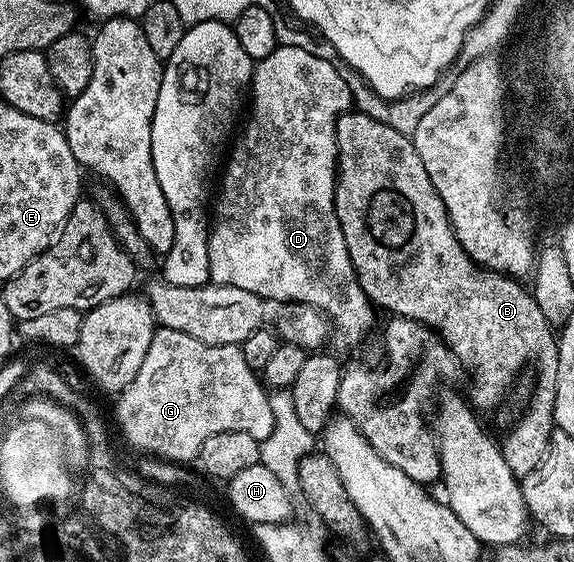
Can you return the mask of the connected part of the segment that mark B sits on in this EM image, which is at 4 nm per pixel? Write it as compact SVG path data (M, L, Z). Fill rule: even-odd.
M357 109L347 111L345 115L338 119L338 169L334 184L334 208L336 209L336 217L342 226L344 241L348 245L350 260L354 266L354 271L358 274L358 284L364 289L366 296L375 308L382 310L383 307L384 310L390 311L386 313L394 317L415 319L438 332L439 337L446 342L446 346L450 348L450 352L453 353L459 364L465 370L467 367L474 374L474 388L471 389L470 395L468 394L468 399L479 412L496 406L505 397L506 390L513 385L514 378L521 373L522 366L526 362L534 363L535 369L538 370L538 380L534 383L534 396L531 397L530 404L527 405L526 412L522 415L522 420L503 439L500 439L502 456L504 461L508 461L508 469L512 469L512 473L519 477L532 473L532 469L536 469L536 465L540 465L540 461L546 455L546 450L550 444L550 435L556 429L554 426L554 406L556 405L556 377L558 376L556 331L552 324L545 319L544 313L540 311L533 294L527 288L525 291L518 284L521 282L517 278L503 275L500 271L487 271L485 266L479 265L467 255L466 250L459 243L453 227L450 226L450 217L446 213L446 206L442 204L441 197L436 193L436 189L428 177L428 169L424 169L424 161L420 161L420 153L416 153L413 138L409 134L397 132L396 129L366 116L364 112Z

